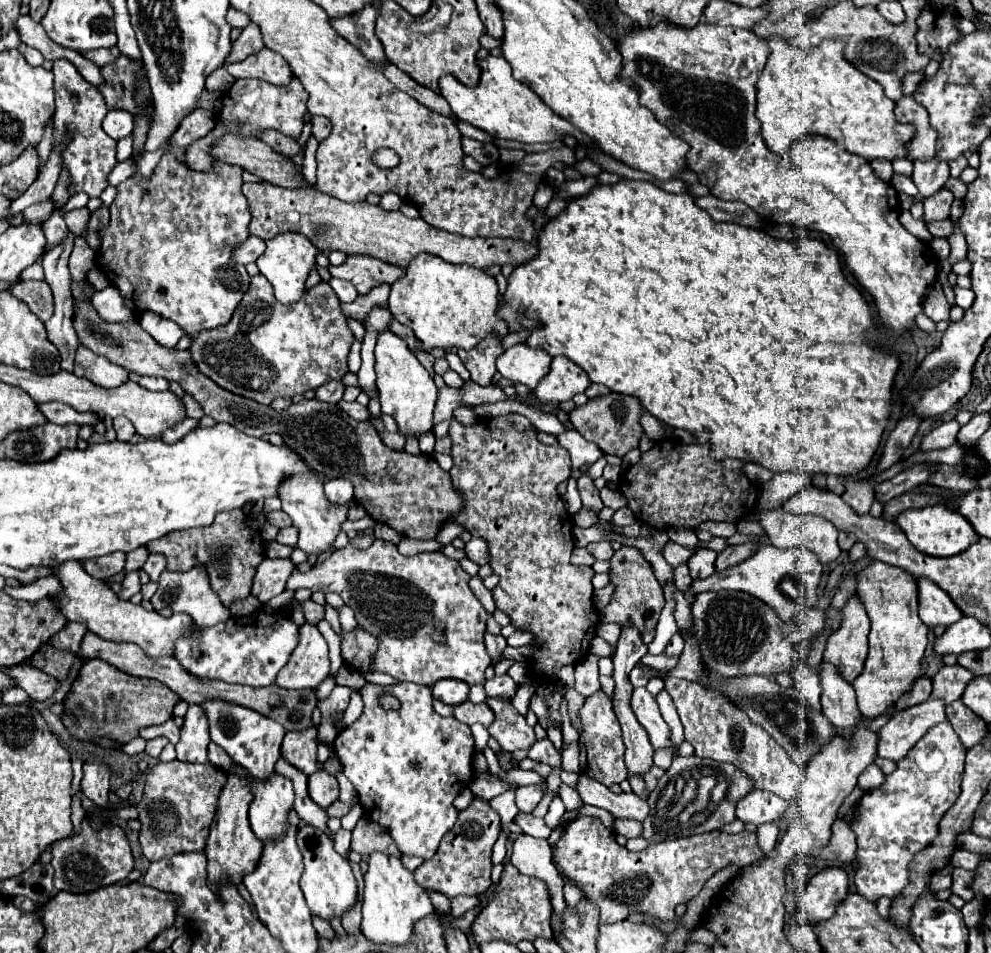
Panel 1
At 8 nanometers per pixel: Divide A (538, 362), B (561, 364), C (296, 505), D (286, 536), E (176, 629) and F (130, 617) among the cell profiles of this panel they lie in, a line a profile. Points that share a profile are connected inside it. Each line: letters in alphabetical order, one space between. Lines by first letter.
A
B
C
D
E F

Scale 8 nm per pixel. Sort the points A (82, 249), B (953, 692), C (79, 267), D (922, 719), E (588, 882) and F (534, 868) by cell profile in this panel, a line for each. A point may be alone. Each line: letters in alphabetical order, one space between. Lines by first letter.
A C
B
D
E
F

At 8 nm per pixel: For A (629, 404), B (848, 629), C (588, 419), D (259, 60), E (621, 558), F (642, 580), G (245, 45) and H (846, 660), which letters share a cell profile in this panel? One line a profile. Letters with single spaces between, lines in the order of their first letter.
A C
B H
D
E F
G

